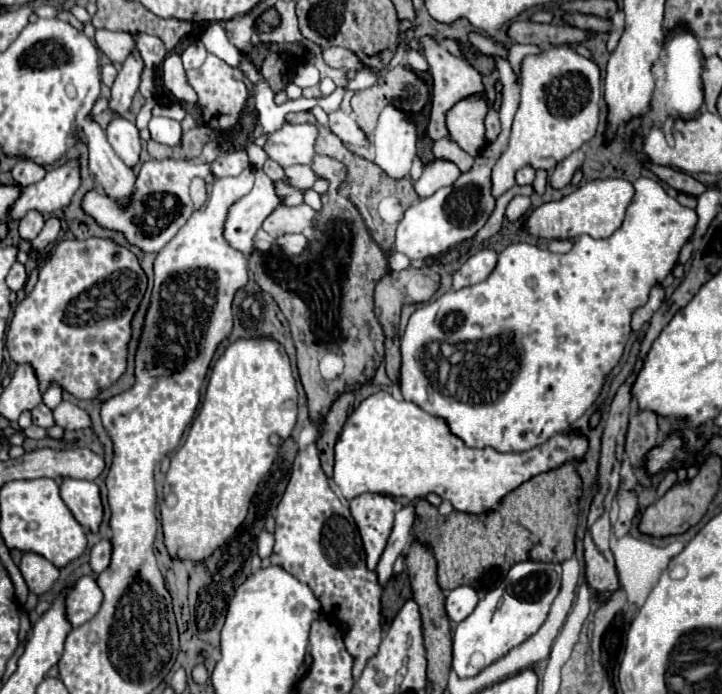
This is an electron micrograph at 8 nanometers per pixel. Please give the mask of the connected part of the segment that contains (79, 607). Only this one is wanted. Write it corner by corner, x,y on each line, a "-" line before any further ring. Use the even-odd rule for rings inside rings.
82,577
76,581
74,589
66,597
66,615
74,627
90,621
104,601
104,593
98,587
96,579

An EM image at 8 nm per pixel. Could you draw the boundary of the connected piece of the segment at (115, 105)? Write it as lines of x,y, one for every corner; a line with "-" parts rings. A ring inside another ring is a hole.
132,53
124,63
122,63
122,69
112,85
112,95
108,99
108,109
118,113
118,115
126,115
130,111
130,105
132,105
132,99
134,99
134,93
138,91
138,85
140,85
140,71
142,71
144,63
136,53

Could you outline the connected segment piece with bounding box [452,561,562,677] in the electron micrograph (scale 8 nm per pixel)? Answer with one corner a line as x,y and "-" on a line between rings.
536,561
516,563
508,571
502,587
488,591
486,597
476,605
474,613
456,625
452,661
452,669
456,671
456,675
474,677
496,659
504,657
510,649
522,645
528,637
532,637
548,617
550,605
560,591
560,579
560,565

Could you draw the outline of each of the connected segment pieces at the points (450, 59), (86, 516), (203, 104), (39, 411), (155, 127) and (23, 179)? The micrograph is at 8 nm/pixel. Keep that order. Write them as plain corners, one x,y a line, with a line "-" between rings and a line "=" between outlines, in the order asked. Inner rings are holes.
424,37
424,41
420,41
420,53
426,57
430,65
430,73
432,73
432,113
430,113
430,123
428,123
428,135
432,141
438,141
448,135
446,125
444,125
444,113
462,97
476,93
476,91
484,91
482,75
464,59
454,57
436,37
=
66,477
60,485
60,495
76,517
76,521
88,531
98,533
104,519
104,507
98,485
92,481
78,481
=
208,55
200,69
188,71
188,81
194,87
194,91
198,93
198,105
202,109
204,121
212,129
226,131
240,119
244,99
248,99
248,87
240,77
234,75
234,69
228,67
222,59
218,59
216,55
=
43,402
36,406
32,411
33,424
39,427
49,429
54,423
52,410
48,409
=
152,117
148,123
150,135
156,143
164,143
168,147
176,147
180,145
180,137
182,137
182,125
174,119
168,117
=
20,159
14,169
12,169
12,175
14,179
20,183
20,185
32,185
32,183
38,183
40,179
44,179
46,175
46,169
42,165
36,165
34,161
28,161
28,159

